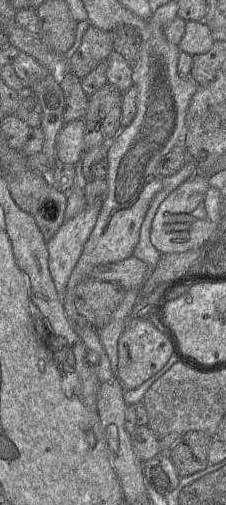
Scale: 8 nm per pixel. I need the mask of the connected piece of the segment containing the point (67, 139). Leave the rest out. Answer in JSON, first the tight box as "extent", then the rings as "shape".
{"extent":[56,119,86,165],"shape":[[[77,119],[63,125],[56,139],[56,157],[59,164],[76,165],[84,151],[84,131],[86,122]]]}

